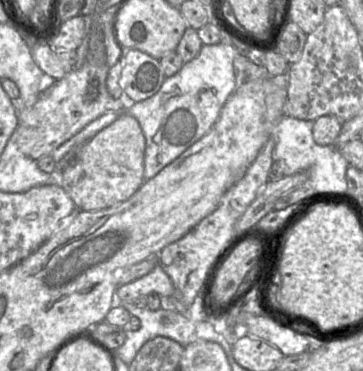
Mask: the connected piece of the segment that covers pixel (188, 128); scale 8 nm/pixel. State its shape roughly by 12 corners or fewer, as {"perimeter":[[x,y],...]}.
{"perimeter":[[202,46],[159,91],[108,111],[58,163],[123,112],[145,136],[150,180],[211,129],[237,88],[236,48]]}

